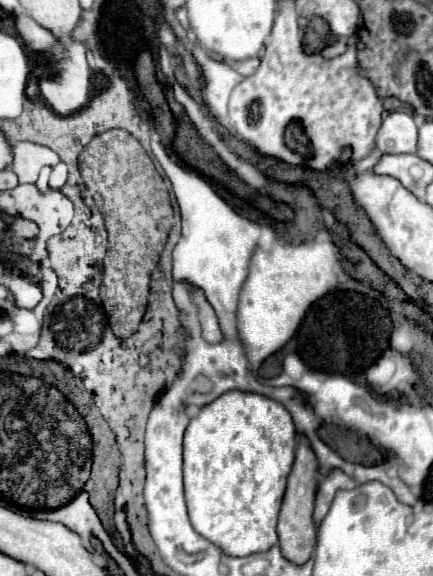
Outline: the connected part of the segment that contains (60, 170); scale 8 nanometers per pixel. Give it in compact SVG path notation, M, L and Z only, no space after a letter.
M66 163L54 165L54 167L52 167L52 175L50 175L50 187L52 187L52 189L60 189L60 187L66 183L66 177L68 177Z

